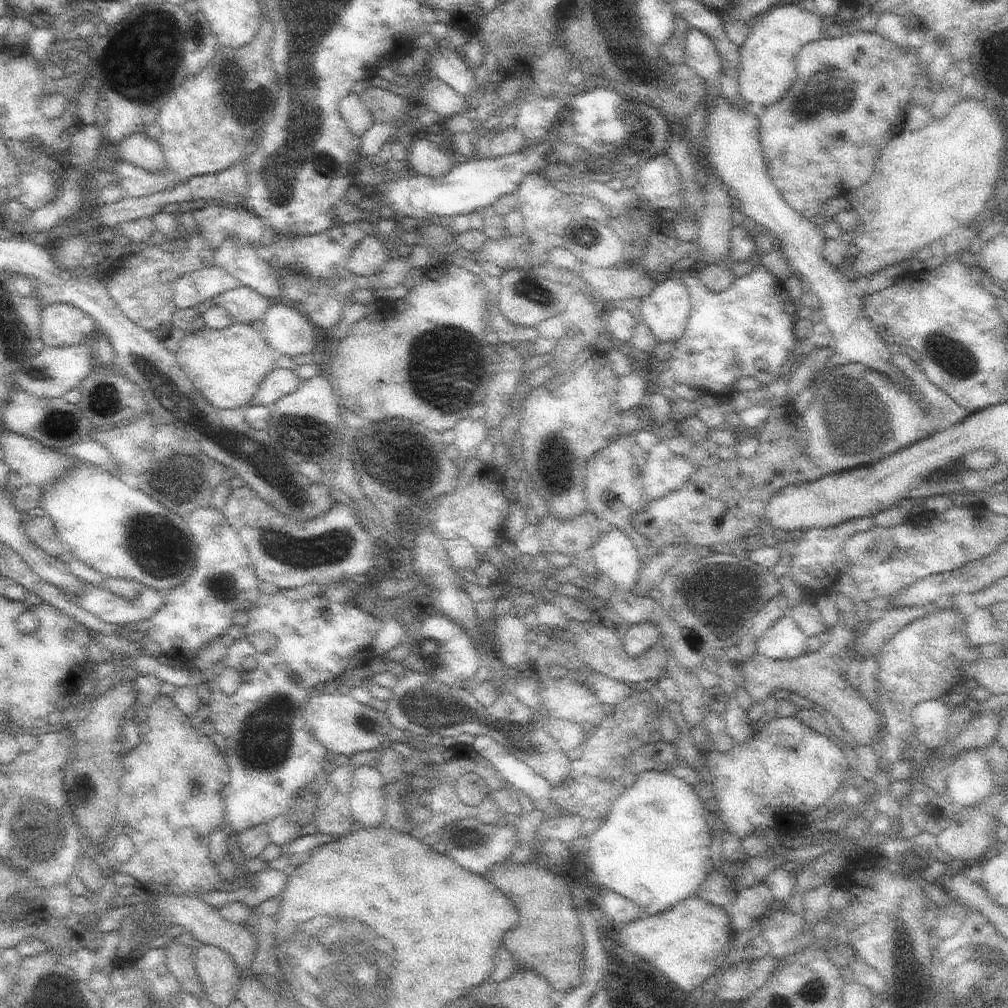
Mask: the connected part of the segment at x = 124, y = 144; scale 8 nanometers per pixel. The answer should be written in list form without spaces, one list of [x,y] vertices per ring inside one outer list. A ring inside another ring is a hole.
[[[145,132],[125,136],[125,140],[121,140],[115,148],[115,160],[123,160],[127,164],[133,164],[135,168],[141,168],[153,174],[165,168],[165,156],[161,146]]]

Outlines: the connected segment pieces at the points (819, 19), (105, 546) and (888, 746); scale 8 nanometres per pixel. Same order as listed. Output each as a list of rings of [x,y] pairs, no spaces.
[[[777,4],[773,10],[759,16],[749,30],[749,36],[741,48],[741,70],[739,70],[739,94],[743,102],[761,104],[763,110],[779,104],[795,80],[799,78],[797,70],[797,54],[805,48],[805,44],[823,40],[827,18],[815,14],[813,10],[803,10],[797,4]]]
[[[79,464],[57,478],[49,488],[43,488],[41,510],[53,520],[53,526],[67,552],[79,562],[103,574],[103,578],[125,578],[137,580],[145,588],[171,592],[177,588],[195,568],[195,542],[187,522],[165,510],[159,502],[153,502],[139,490],[125,486],[123,478],[109,474],[93,464]]]
[[[955,606],[937,608],[935,612],[911,622],[903,630],[899,630],[889,642],[881,646],[877,652],[877,696],[883,710],[887,734],[881,740],[879,756],[885,760],[885,766],[891,768],[893,762],[901,760],[909,752],[907,738],[913,734],[911,712],[921,702],[941,700],[951,694],[951,690],[963,684],[963,668],[965,664],[973,664],[983,656],[965,636],[965,618]]]

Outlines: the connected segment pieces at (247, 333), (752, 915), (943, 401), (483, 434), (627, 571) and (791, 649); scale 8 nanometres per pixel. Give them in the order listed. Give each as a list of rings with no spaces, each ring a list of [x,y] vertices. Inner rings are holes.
[[[235,322],[223,330],[201,328],[193,334],[185,332],[179,350],[173,354],[177,356],[177,364],[191,380],[191,384],[203,394],[203,398],[207,398],[211,406],[219,410],[235,410],[247,406],[259,392],[265,376],[277,368],[275,352],[269,344],[265,344],[261,328],[253,328],[241,322]]]
[[[759,882],[751,888],[737,892],[733,904],[729,904],[725,908],[725,912],[729,914],[729,920],[731,920],[733,934],[741,932],[741,930],[749,930],[755,920],[763,918],[769,912],[773,902],[775,902],[773,894],[765,882]]]
[[[895,354],[895,356],[891,356],[891,362],[895,364],[895,368],[897,368],[915,388],[919,388],[919,390],[923,392],[925,400],[927,400],[927,402],[939,412],[939,416],[945,418],[951,426],[963,422],[963,420],[969,416],[969,412],[967,412],[963,406],[959,406],[949,394],[945,394],[941,388],[933,386],[933,384],[927,380],[923,368],[915,366],[915,362],[913,362],[911,358],[907,358],[907,354]]]
[[[469,418],[459,420],[459,424],[455,426],[455,446],[459,454],[465,456],[461,464],[473,460],[479,444],[487,442],[487,438],[489,438],[489,428],[485,426],[485,420],[469,420]]]
[[[619,530],[601,532],[589,548],[587,556],[591,558],[603,580],[627,590],[633,590],[639,582],[639,574],[645,562],[643,552],[639,552],[631,544],[627,532]]]
[[[785,614],[757,642],[757,654],[789,662],[809,652],[807,640],[809,638],[805,636],[805,632],[801,632],[795,620],[789,614]]]

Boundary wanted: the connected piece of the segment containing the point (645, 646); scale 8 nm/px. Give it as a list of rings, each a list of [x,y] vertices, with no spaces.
[[[641,622],[641,624],[633,624],[625,630],[623,634],[623,650],[627,656],[641,656],[645,650],[649,650],[651,646],[659,644],[661,640],[661,630],[657,624],[653,622]]]

